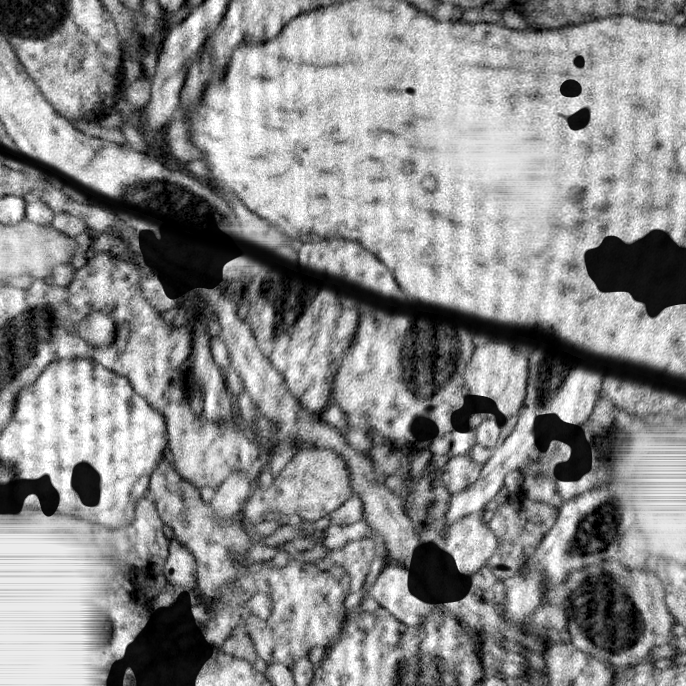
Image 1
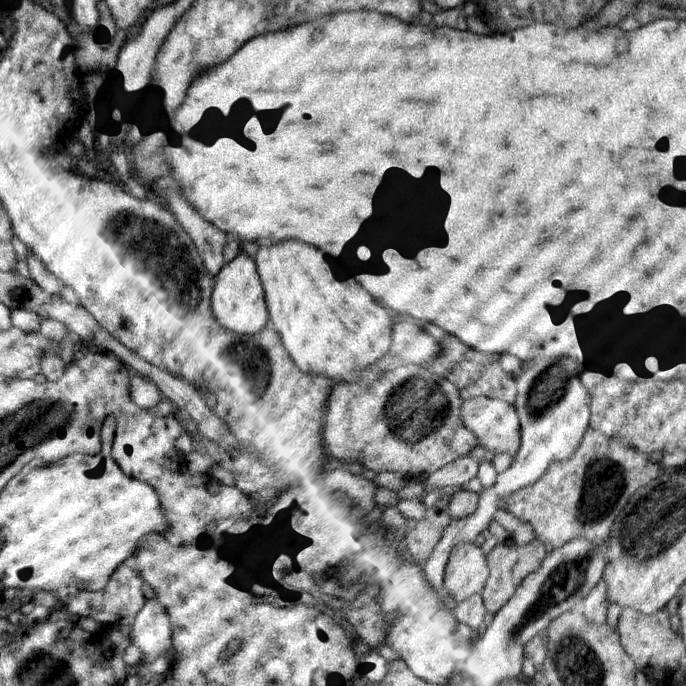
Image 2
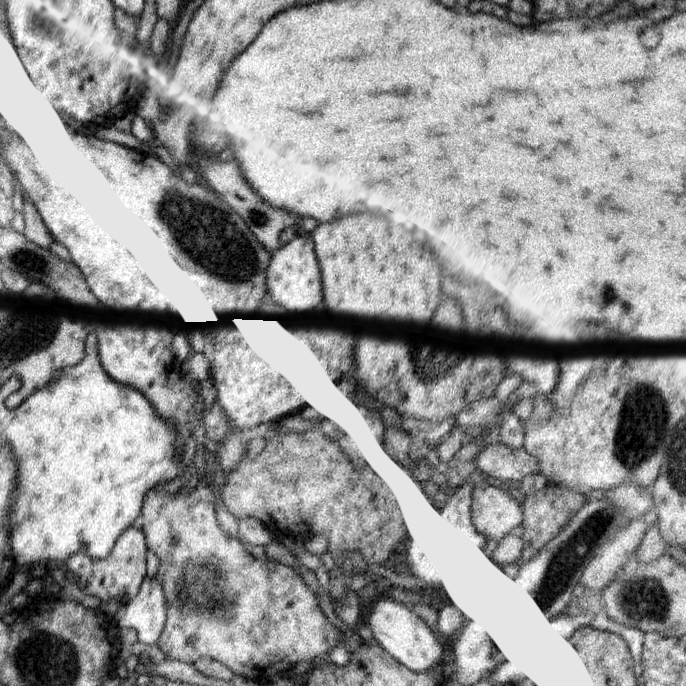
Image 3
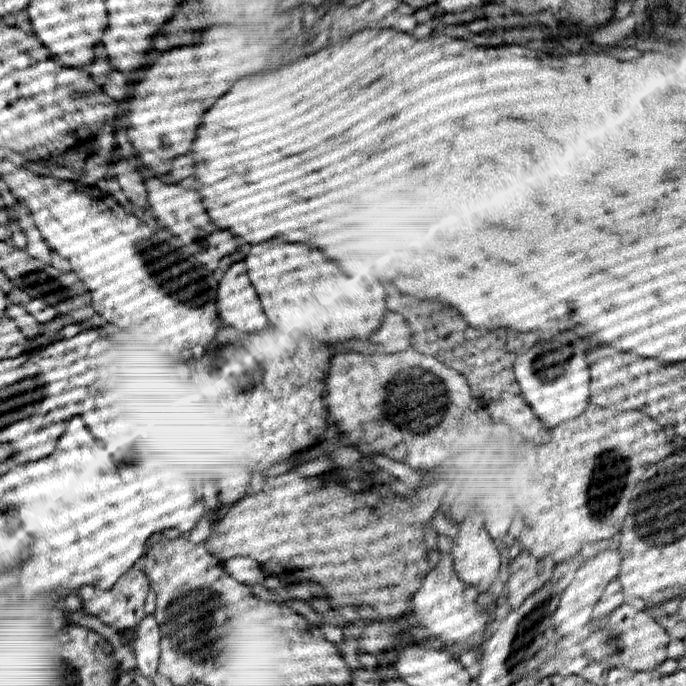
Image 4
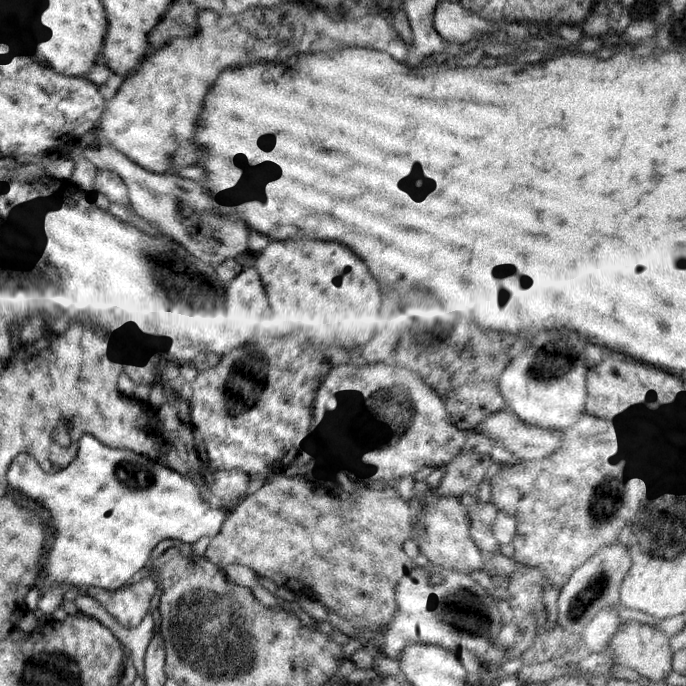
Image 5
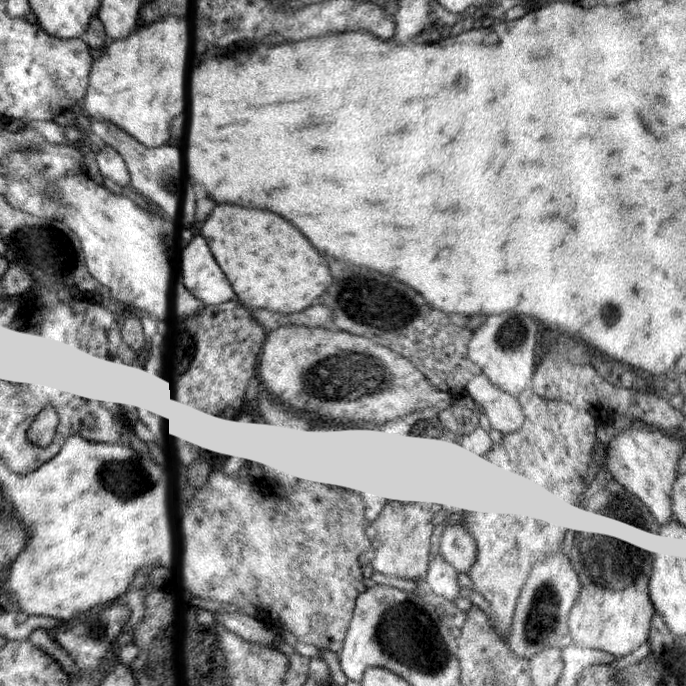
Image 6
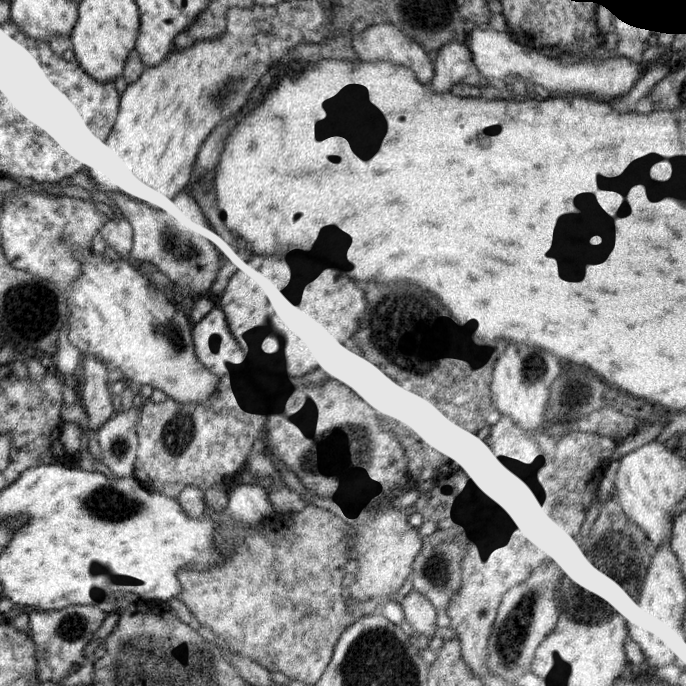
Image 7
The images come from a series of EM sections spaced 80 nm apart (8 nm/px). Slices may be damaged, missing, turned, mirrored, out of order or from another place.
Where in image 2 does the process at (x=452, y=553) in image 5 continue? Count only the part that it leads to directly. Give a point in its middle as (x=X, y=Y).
(x=467, y=569)

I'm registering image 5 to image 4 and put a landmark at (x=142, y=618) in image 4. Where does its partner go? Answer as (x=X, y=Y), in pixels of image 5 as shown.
(x=149, y=621)

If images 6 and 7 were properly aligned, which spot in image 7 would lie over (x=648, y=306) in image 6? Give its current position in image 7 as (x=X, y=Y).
(x=674, y=367)

